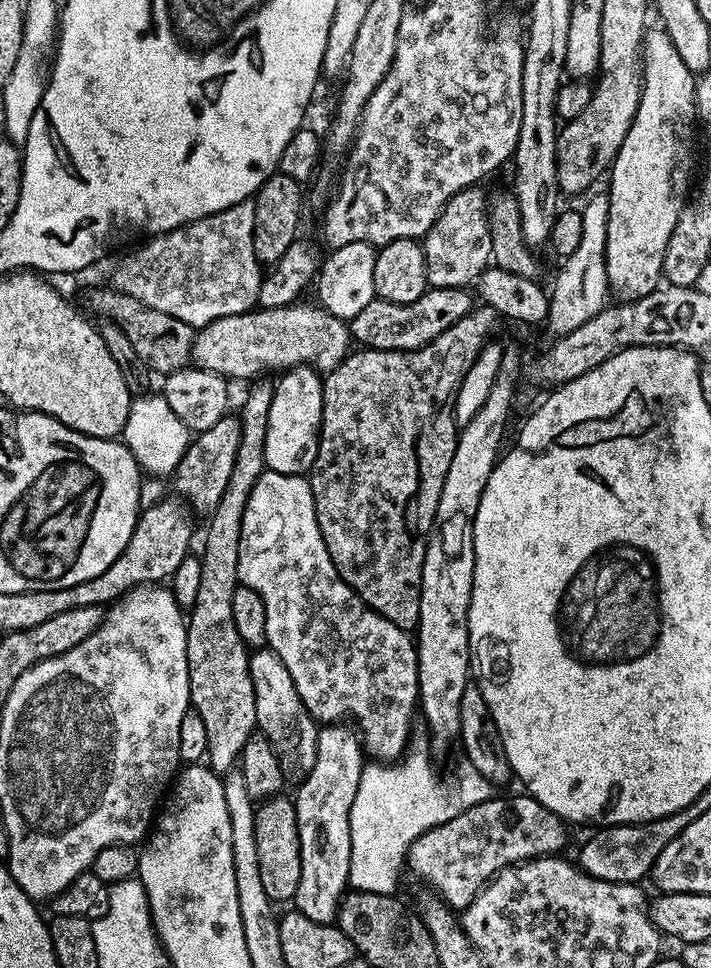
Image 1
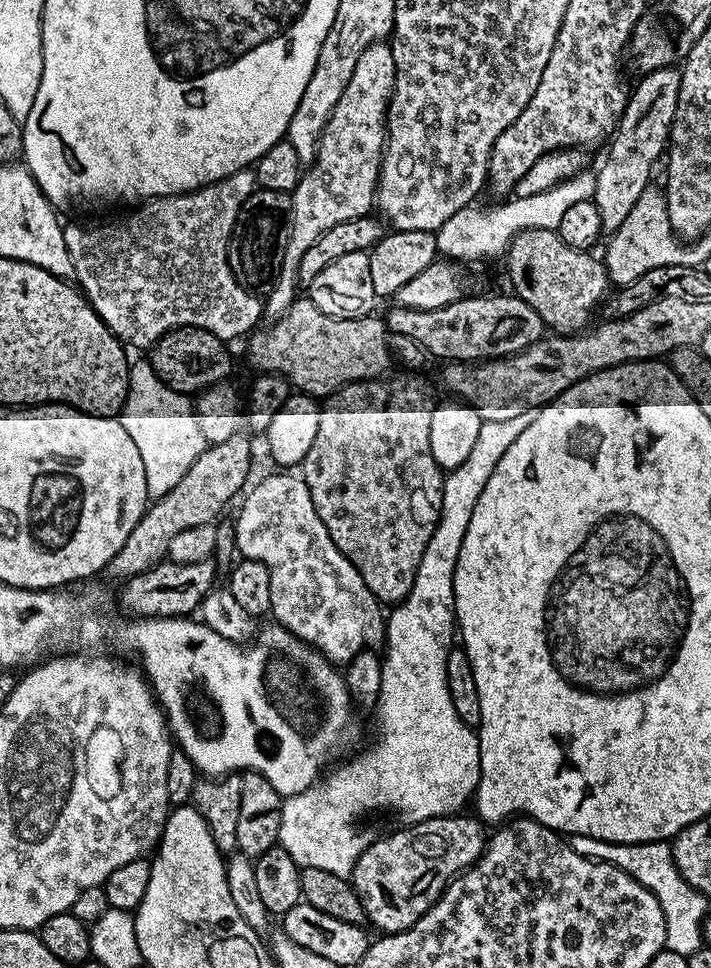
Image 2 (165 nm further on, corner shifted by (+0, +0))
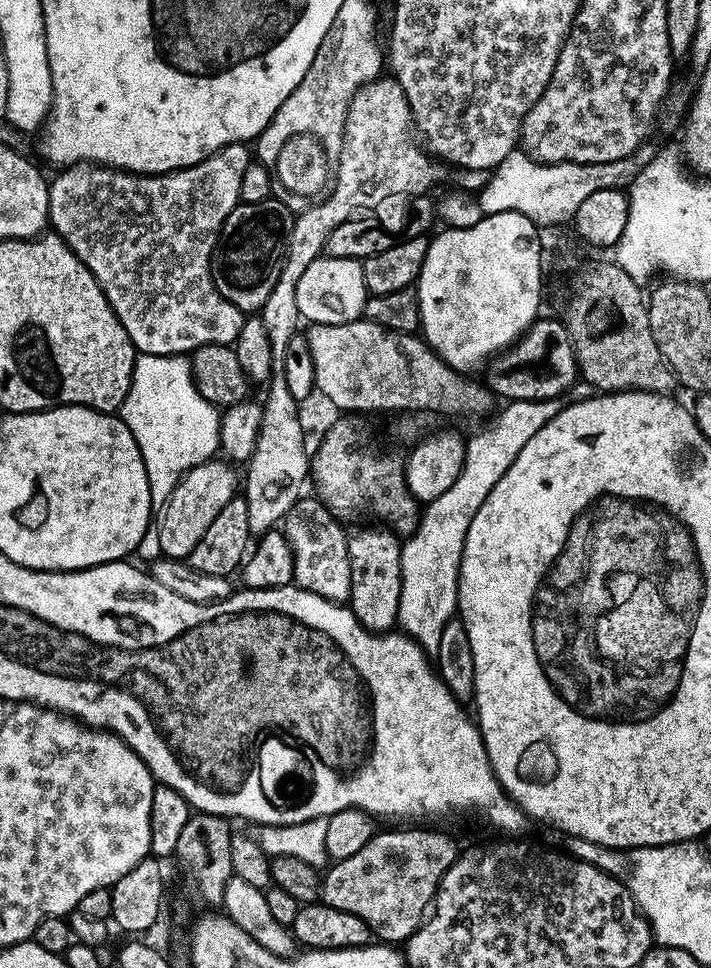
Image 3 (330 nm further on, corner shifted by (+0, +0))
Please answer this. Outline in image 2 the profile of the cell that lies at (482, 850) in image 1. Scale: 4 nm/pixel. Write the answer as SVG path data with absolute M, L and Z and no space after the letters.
M464 814L417 820L411 825L413 828L400 828L381 840L373 839L369 843L368 848L358 858L350 877L352 888L361 899L368 924L372 923L374 927L381 928L379 931L384 934L404 932L412 928L414 922L418 922L418 918L425 916L435 906L450 881L459 876L464 869L471 868L483 856L486 847L485 825L475 815L460 815Z

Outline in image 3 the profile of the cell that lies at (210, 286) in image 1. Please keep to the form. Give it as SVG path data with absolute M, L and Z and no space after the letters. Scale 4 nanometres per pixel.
M247 143L231 144L222 150L218 150L210 158L198 162L189 168L163 172L160 176L140 176L136 172L124 172L121 168L106 168L102 164L73 164L65 167L56 177L51 177L48 186L48 219L56 235L61 236L74 250L74 254L94 274L100 289L106 294L114 314L122 322L126 334L137 353L154 354L155 356L178 356L191 354L196 349L207 344L235 345L238 338L238 330L242 330L242 322L246 318L245 313L238 310L218 290L212 281L212 253L216 250L216 239L220 237L220 228L226 222L226 218L236 209L240 203L240 191L242 190L242 174L246 174L246 166L253 163L254 156Z

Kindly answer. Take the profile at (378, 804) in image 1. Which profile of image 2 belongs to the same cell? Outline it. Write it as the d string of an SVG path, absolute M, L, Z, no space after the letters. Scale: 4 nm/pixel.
M527 412L503 422L483 421L478 430L478 438L474 441L474 450L470 450L466 462L445 475L440 520L414 574L414 586L410 586L410 594L406 594L406 598L386 616L386 639L382 645L380 666L382 682L374 708L376 745L366 749L353 764L338 769L333 776L325 775L304 792L287 797L278 813L279 847L284 848L286 854L290 854L290 858L294 858L301 869L318 867L330 874L351 877L358 858L370 843L370 836L356 829L356 816L371 808L393 808L396 812L412 812L413 821L430 820L434 816L447 816L463 809L460 807L475 797L480 781L480 737L477 729L462 722L454 710L450 686L447 685L447 656L454 647L452 636L454 640L454 633L458 628L452 579L462 538L466 538L466 526L470 526L470 514L474 514L474 506L478 506L478 498L482 490L486 490L486 482L490 482L494 466L498 466L498 462L502 462L502 454L510 450L510 442L514 442L514 438L518 438L518 434L522 434L522 430L530 426L532 417L533 413Z

